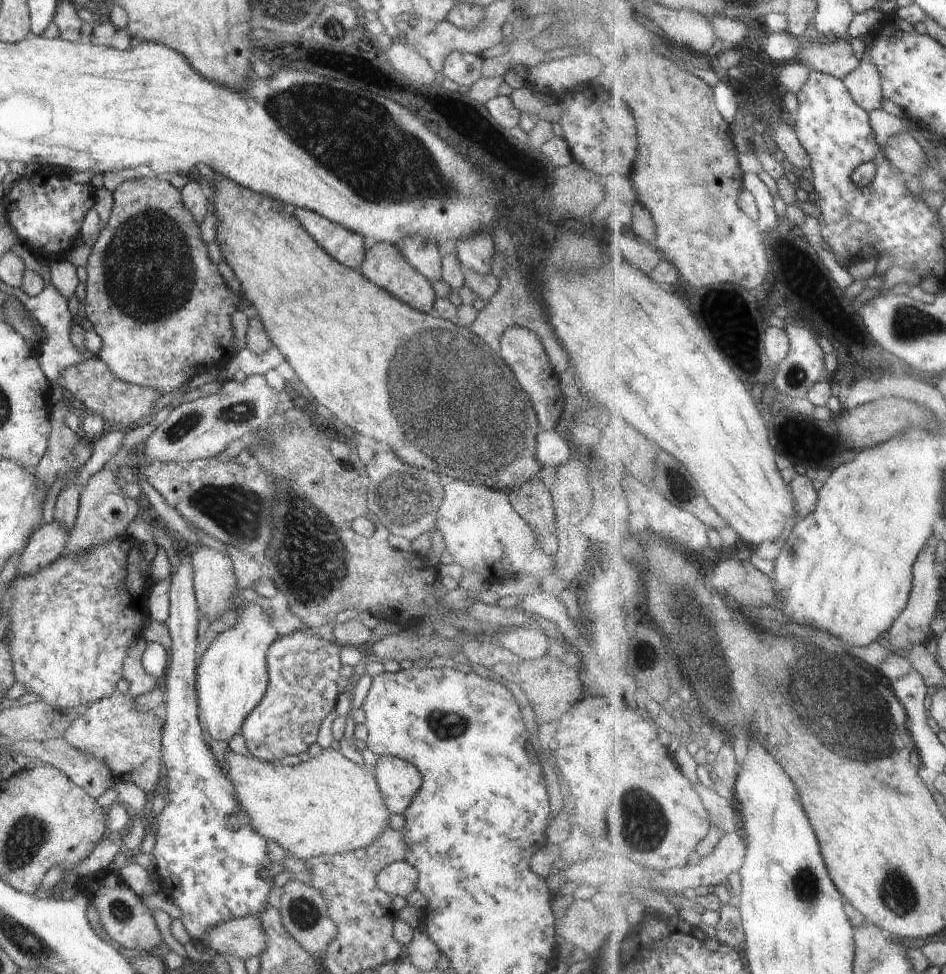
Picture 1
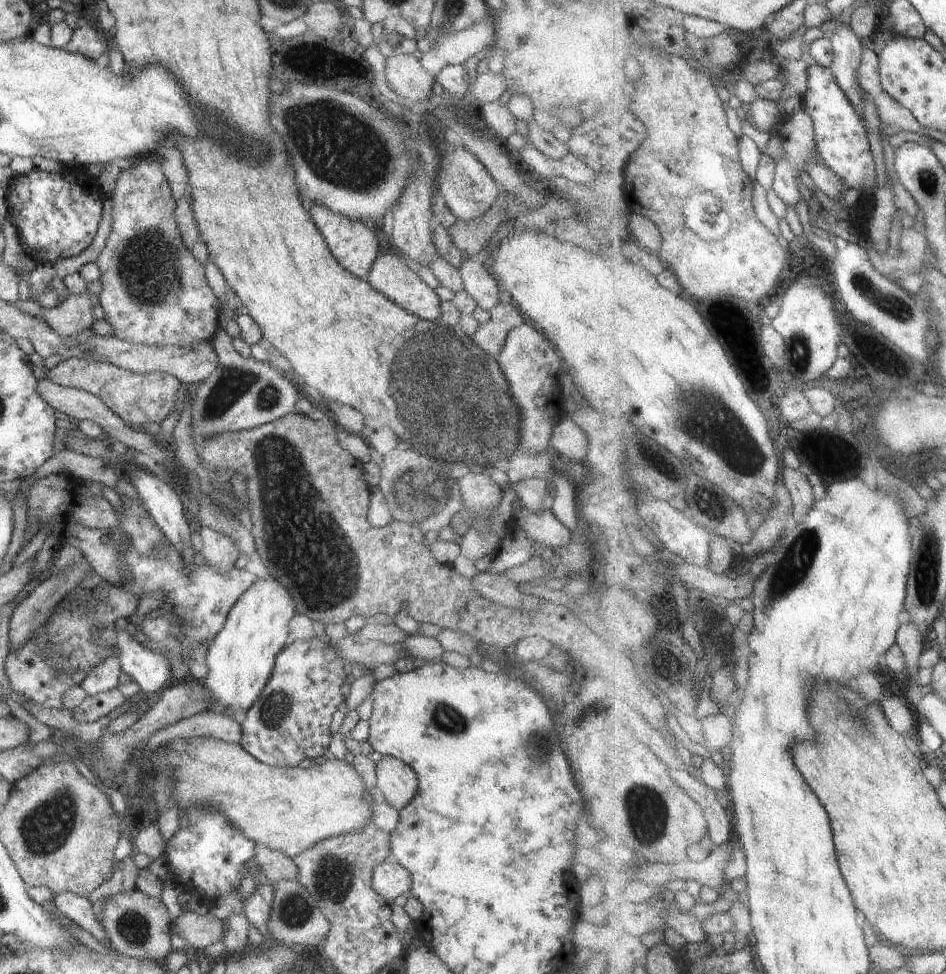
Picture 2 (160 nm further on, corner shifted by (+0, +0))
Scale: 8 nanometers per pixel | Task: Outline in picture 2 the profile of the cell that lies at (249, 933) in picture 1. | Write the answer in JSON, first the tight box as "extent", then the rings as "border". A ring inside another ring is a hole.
{"extent":[169,911,224,953],"border":[[[190,911],[175,919],[171,918],[169,933],[178,934],[187,942],[187,949],[193,953],[205,949],[216,941],[221,941],[224,934],[223,920],[212,916],[199,915]]]}

